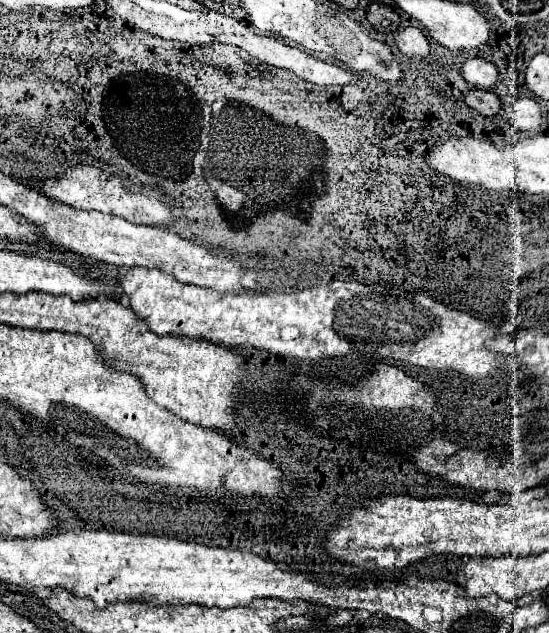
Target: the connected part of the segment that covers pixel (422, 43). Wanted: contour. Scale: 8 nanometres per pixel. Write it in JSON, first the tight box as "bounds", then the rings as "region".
{"bounds":[395,27,429,59],"region":[[[405,27],[399,35],[395,35],[395,45],[409,59],[421,59],[429,53],[429,41],[417,27]]]}

